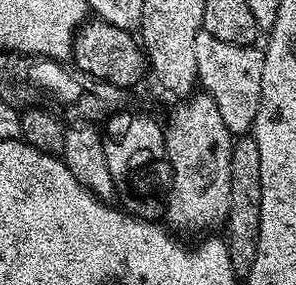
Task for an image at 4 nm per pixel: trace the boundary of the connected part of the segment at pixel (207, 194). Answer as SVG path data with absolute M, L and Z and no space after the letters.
M191 93L178 103L170 111L170 120L164 123L165 137L166 137L166 154L164 159L170 164L170 179L168 182L168 189L170 189L170 196L164 199L164 219L167 224L175 232L183 233L182 231L206 231L202 233L210 233L213 227L221 228L226 222L226 214L232 205L232 149L234 148L235 136L230 134L228 125L224 125L224 117L220 117L220 108L216 105L216 101L212 101L212 97L205 93Z

